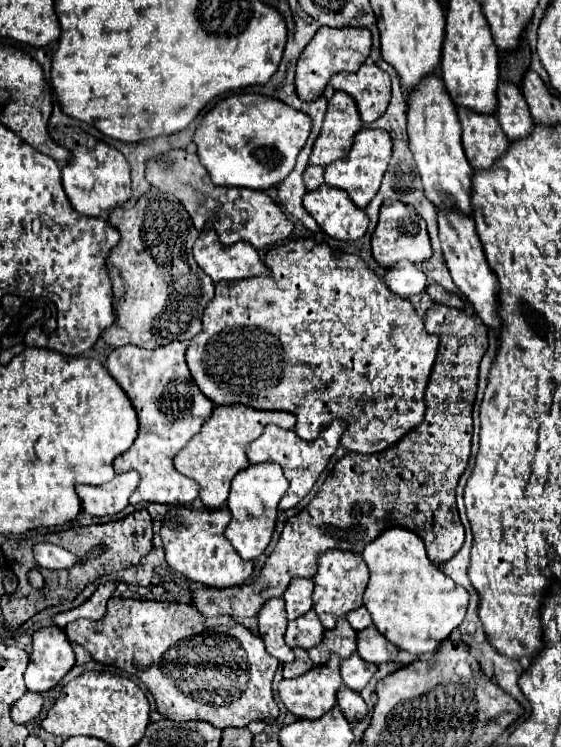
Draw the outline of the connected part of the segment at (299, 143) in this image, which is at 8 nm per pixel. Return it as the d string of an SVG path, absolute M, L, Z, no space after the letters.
M234 94L216 102L194 132L198 158L218 186L268 190L294 168L296 156L310 136L310 118L292 106L260 94Z

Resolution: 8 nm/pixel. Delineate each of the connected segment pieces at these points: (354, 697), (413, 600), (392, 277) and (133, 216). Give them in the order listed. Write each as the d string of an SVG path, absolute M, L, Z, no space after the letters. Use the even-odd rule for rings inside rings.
M344 686L338 690L338 706L350 724L360 722L368 716L368 706L362 700L362 696L358 692L352 692L350 688L344 688Z
M400 526L384 530L368 548L364 548L362 558L370 568L364 606L378 632L396 644L396 648L410 654L436 654L450 632L462 624L468 592L462 586L456 586L452 578L428 560L420 536Z
M402 260L400 264L394 264L392 268L388 268L384 282L388 284L388 288L392 292L396 292L398 296L404 296L404 298L422 294L428 286L426 274L408 260Z
M156 188L138 198L134 208L114 208L110 212L110 224L116 226L122 234L122 240L116 248L112 248L108 264L112 268L112 290L114 290L114 316L116 322L102 334L102 340L120 348L126 344L138 348L160 348L174 340L188 342L202 330L202 314L206 304L212 298L212 280L196 266L192 258L192 244L198 238L198 230L194 228L184 206L172 196L164 194Z

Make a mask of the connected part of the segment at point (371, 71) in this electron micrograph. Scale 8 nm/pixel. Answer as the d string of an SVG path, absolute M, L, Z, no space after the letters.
M364 64L354 74L334 74L330 84L334 90L342 90L354 98L366 126L376 122L390 104L390 76L376 64Z

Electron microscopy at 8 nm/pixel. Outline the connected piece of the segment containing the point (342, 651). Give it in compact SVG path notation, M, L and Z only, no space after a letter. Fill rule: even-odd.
M340 618L336 622L336 628L326 630L322 642L308 650L312 662L318 666L326 664L330 654L338 654L340 658L348 658L354 652L356 652L356 632L350 628L346 618Z

